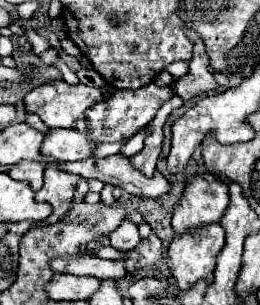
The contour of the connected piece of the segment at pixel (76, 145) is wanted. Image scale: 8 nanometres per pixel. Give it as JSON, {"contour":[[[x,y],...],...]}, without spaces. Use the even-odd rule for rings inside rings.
{"contour":[[[85,120],[77,122],[77,126],[69,128],[69,130],[65,130],[65,128],[51,130],[43,140],[41,152],[45,156],[53,156],[63,162],[77,162],[77,160],[93,156],[97,142],[91,142],[87,138],[87,130],[83,130],[83,128],[87,128]]]}

